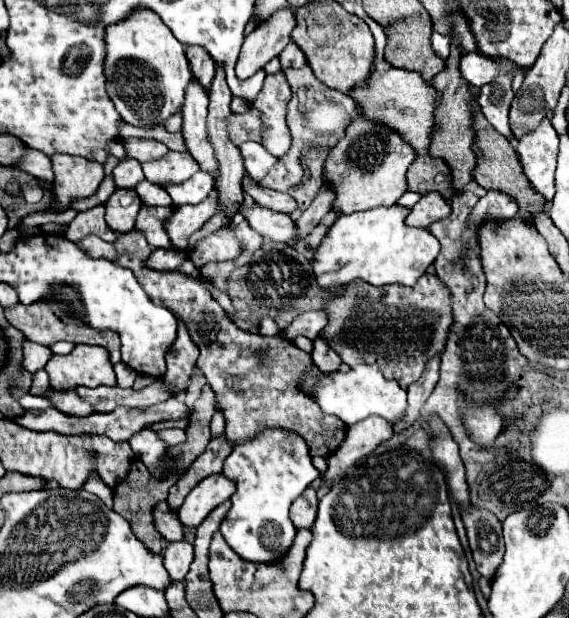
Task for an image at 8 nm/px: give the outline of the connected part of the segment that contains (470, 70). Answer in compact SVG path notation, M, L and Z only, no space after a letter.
M479 51L463 53L459 69L461 69L463 77L473 87L487 85L493 79L497 79L499 75L511 73L511 77L513 77L513 91L519 91L519 87L523 83L523 77L525 77L525 69L521 69L519 65L513 65L513 61L507 61L503 57L487 57L487 55L479 53Z

